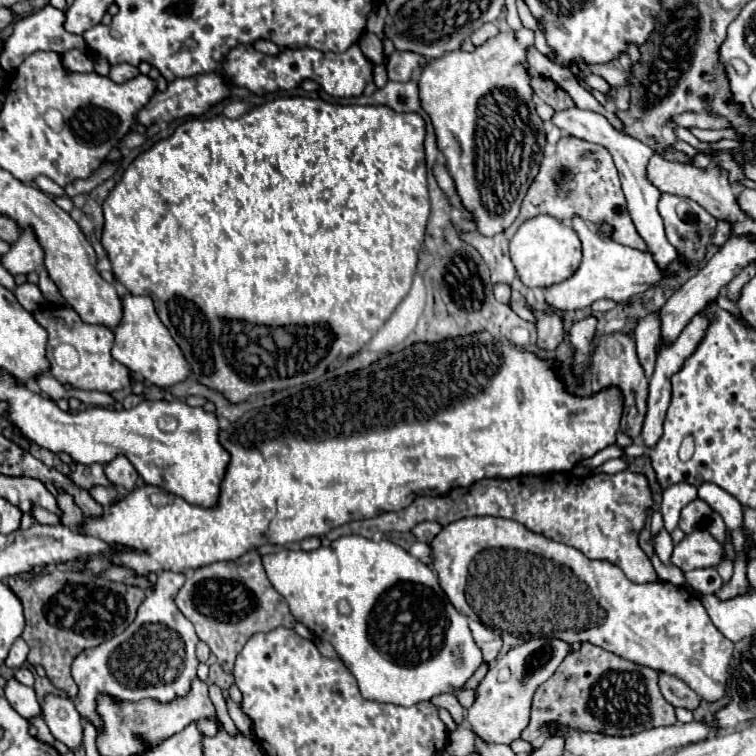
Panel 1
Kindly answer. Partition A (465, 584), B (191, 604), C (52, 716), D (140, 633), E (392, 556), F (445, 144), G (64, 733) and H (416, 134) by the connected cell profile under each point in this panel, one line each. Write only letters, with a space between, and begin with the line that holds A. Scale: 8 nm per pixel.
A
B
C G
D
E
F
H

